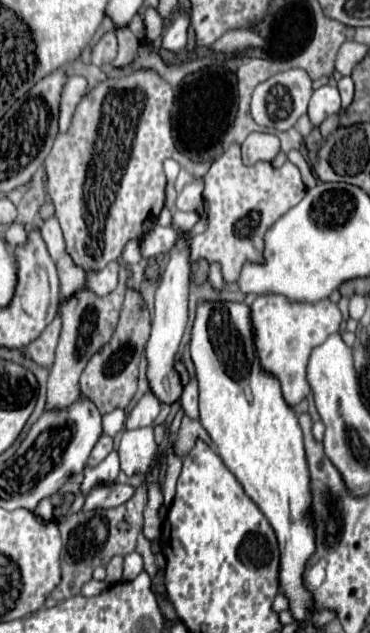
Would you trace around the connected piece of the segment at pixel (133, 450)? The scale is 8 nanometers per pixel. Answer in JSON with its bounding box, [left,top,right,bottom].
[117,427,157,475]

